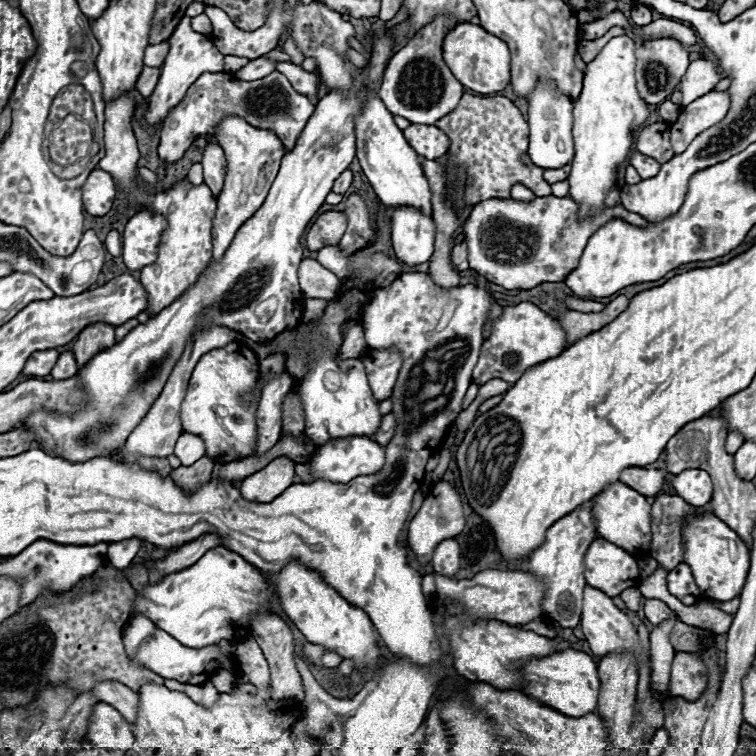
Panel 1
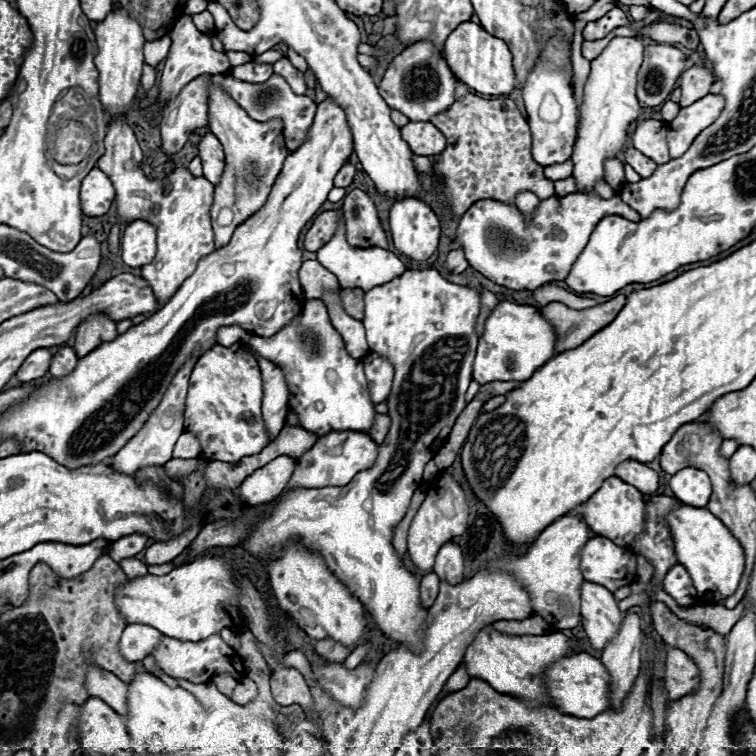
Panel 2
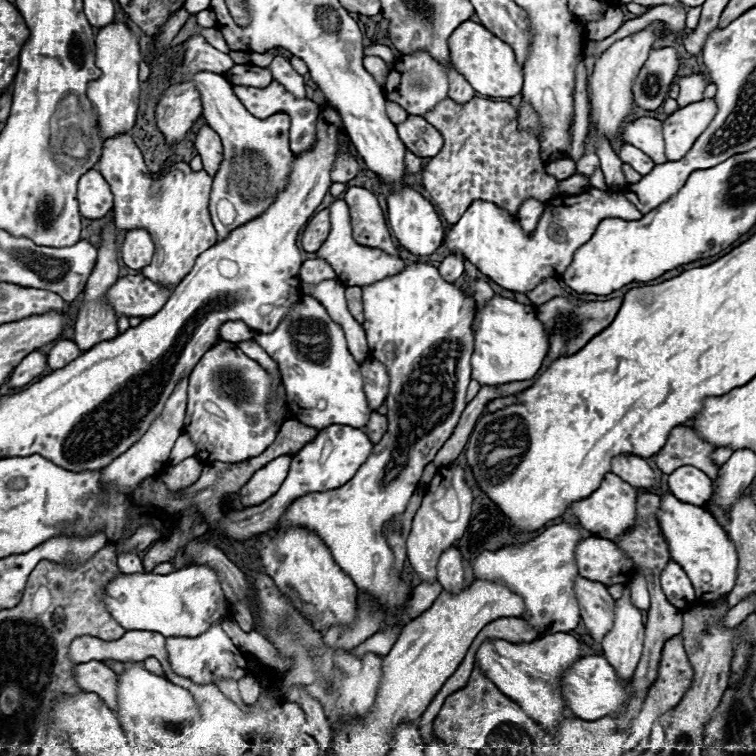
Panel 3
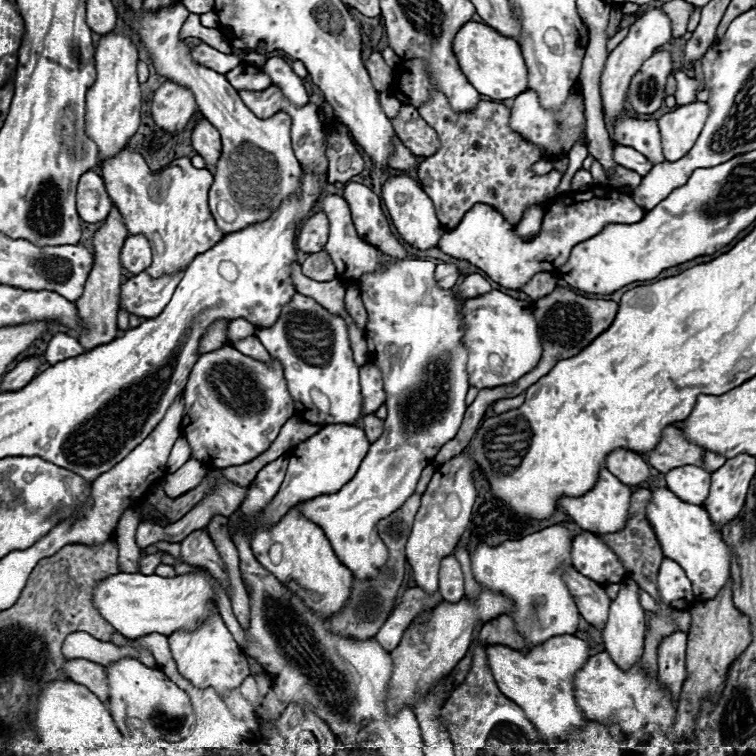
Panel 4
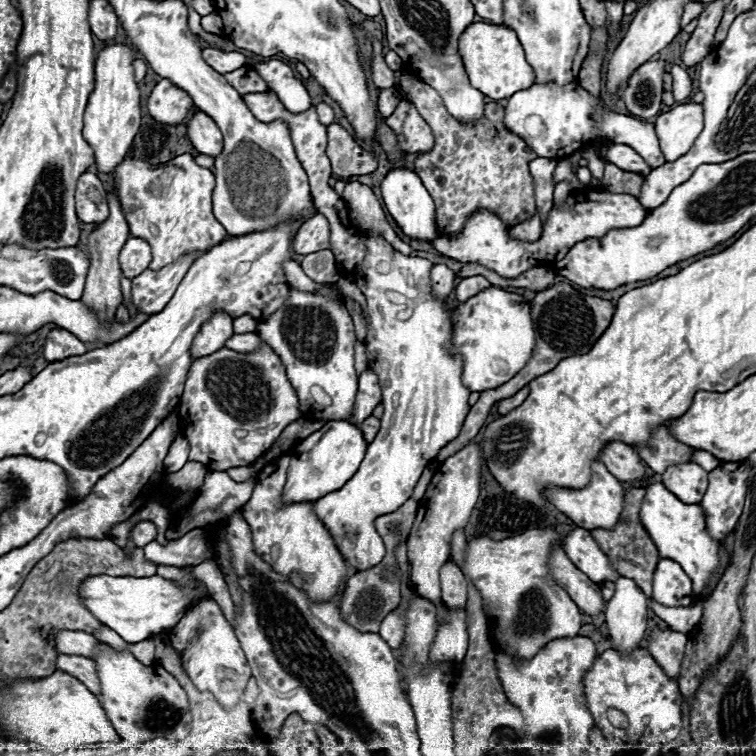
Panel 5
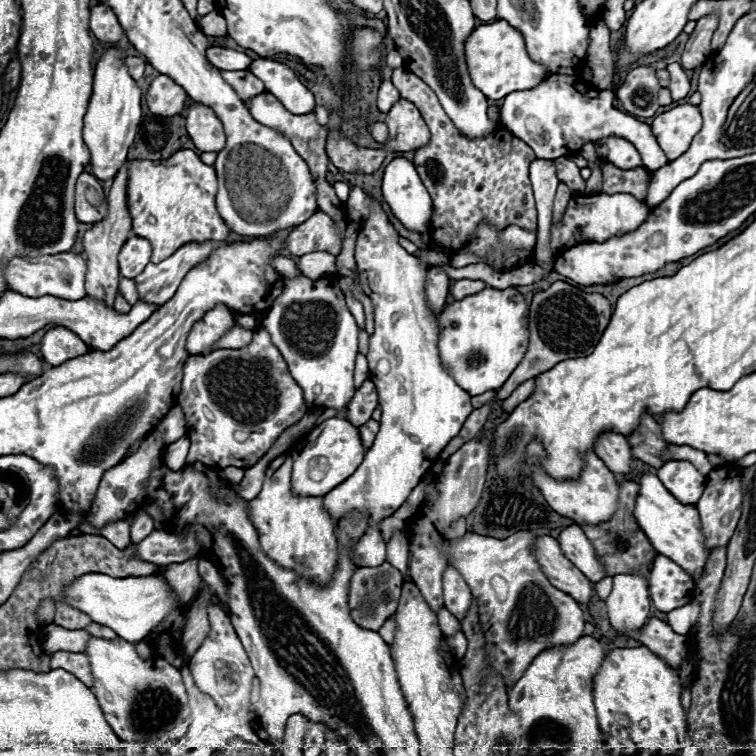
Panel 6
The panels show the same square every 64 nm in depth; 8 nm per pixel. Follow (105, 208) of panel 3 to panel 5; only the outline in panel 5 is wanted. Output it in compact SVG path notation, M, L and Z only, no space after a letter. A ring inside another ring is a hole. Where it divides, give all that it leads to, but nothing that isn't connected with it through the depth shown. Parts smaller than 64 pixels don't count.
M84 172L78 178L76 188L76 214L82 222L94 224L104 222L108 218L108 202L106 202L106 190L96 174Z

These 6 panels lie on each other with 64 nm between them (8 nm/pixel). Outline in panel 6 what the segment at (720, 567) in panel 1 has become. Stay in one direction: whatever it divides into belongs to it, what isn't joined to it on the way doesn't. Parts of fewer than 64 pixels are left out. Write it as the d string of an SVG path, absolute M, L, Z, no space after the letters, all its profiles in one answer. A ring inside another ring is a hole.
M646 472L640 478L640 490L634 502L634 518L642 532L648 536L652 546L658 554L668 556L676 564L680 564L694 580L700 578L700 572L710 556L710 552L702 546L702 534L700 534L700 518L698 510L692 504L678 502L664 484L656 478L656 474Z

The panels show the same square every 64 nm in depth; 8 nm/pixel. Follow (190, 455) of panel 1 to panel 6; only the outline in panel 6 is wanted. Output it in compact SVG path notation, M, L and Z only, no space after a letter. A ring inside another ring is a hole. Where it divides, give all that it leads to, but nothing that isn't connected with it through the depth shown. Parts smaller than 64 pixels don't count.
M184 436L180 440L176 440L174 444L168 444L164 450L164 462L172 468L172 470L180 470L186 464L186 454L190 448L190 440Z

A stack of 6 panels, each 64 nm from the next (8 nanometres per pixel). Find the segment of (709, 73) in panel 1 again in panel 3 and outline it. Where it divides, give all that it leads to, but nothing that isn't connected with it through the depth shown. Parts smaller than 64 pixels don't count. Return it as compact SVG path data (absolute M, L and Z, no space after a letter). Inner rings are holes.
M690 74L690 76L678 76L678 106L688 106L692 102L702 100L702 92L708 86L708 78L702 74Z

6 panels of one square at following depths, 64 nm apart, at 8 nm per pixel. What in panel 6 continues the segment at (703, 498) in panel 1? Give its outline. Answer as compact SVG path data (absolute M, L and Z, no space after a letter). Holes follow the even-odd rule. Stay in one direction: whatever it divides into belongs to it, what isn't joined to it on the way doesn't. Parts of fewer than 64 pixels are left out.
M668 460L656 474L682 504L696 504L704 492L706 478L686 460Z

